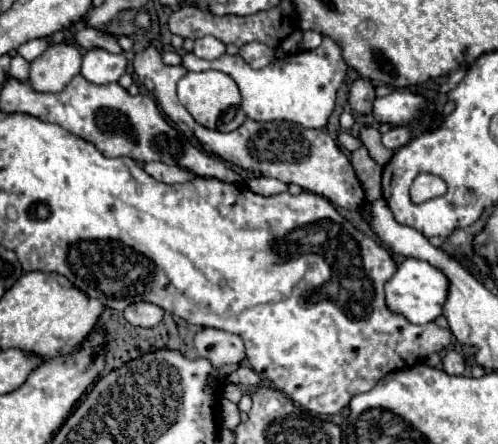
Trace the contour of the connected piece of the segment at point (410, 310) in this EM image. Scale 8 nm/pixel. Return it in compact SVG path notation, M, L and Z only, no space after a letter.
M405 259L403 263L399 263L395 275L385 285L389 309L405 315L411 323L431 323L439 315L443 315L447 293L449 293L449 279L445 277L445 273L441 273L441 269L421 259Z

